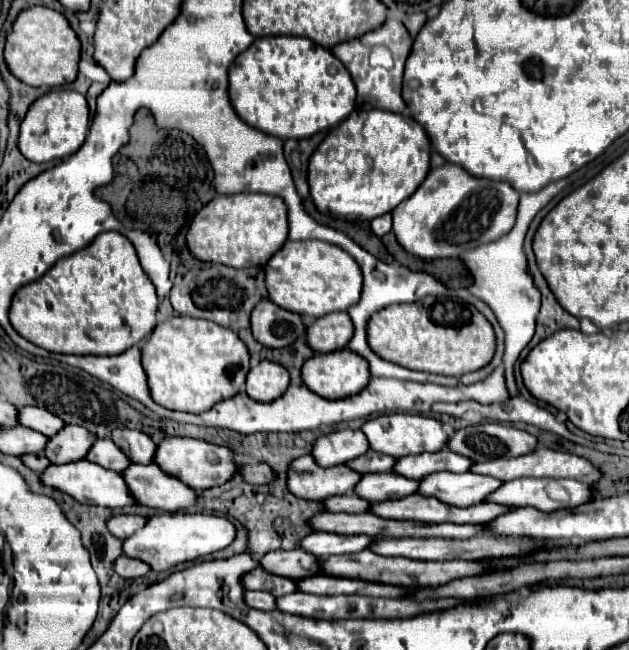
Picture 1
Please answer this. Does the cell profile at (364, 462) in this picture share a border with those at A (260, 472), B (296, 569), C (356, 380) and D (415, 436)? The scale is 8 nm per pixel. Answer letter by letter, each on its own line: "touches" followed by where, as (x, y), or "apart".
A: apart
B: apart
C: apart
D: touches (384, 453)

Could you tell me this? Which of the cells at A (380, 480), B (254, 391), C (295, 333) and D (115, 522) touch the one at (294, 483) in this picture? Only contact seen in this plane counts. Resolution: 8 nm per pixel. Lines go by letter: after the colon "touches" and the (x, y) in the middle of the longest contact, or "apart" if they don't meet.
A: touches (357, 484)
B: apart
C: apart
D: apart

